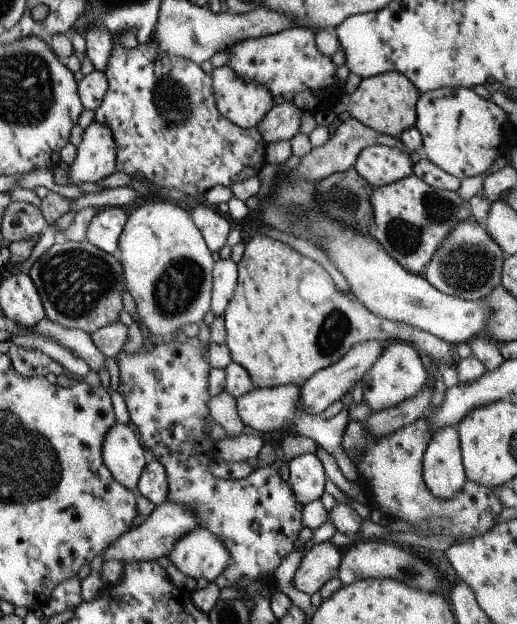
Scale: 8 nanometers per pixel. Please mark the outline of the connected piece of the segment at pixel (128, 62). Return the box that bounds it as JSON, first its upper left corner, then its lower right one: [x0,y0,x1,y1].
[92,36,266,199]

